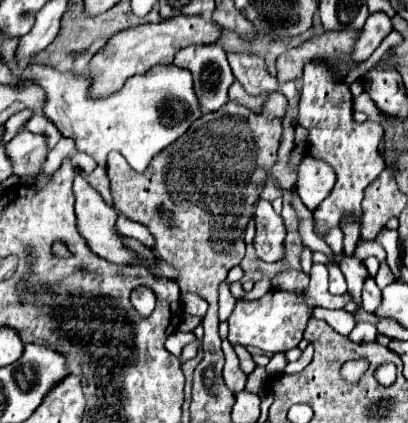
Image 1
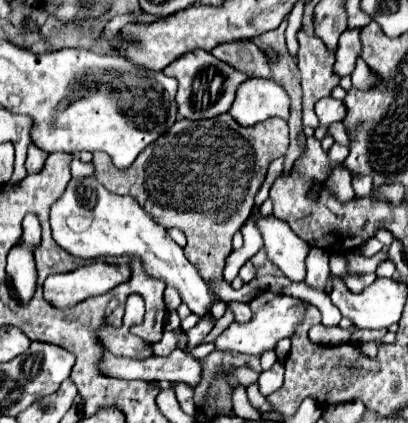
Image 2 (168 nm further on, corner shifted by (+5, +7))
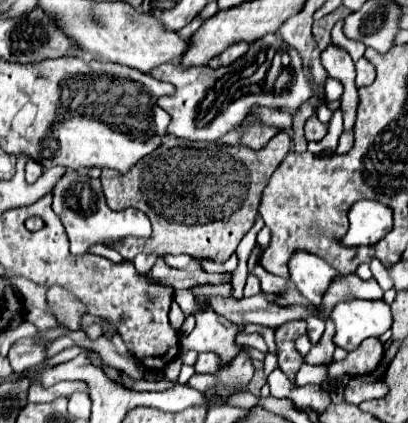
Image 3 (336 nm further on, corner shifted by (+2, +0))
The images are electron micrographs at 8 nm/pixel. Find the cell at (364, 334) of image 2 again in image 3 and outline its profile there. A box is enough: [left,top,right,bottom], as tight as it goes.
[329,339,383,377]

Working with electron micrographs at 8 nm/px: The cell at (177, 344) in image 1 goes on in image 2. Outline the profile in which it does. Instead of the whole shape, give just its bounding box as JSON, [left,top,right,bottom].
[152,328,182,356]

